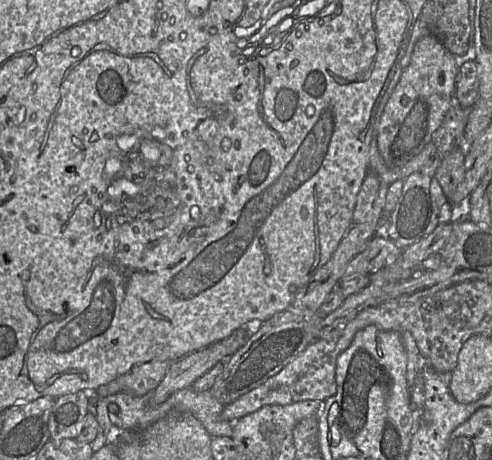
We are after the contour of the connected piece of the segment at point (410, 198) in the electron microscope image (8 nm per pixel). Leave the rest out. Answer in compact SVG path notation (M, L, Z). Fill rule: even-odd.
M434 153L429 160L424 164L420 171L411 174L404 180L402 194L397 202L393 212L390 214L390 219L387 227L377 235L385 235L401 248L407 248L420 241L424 237L424 232L430 222L432 214L430 185L431 180L436 174L443 156L439 153Z

